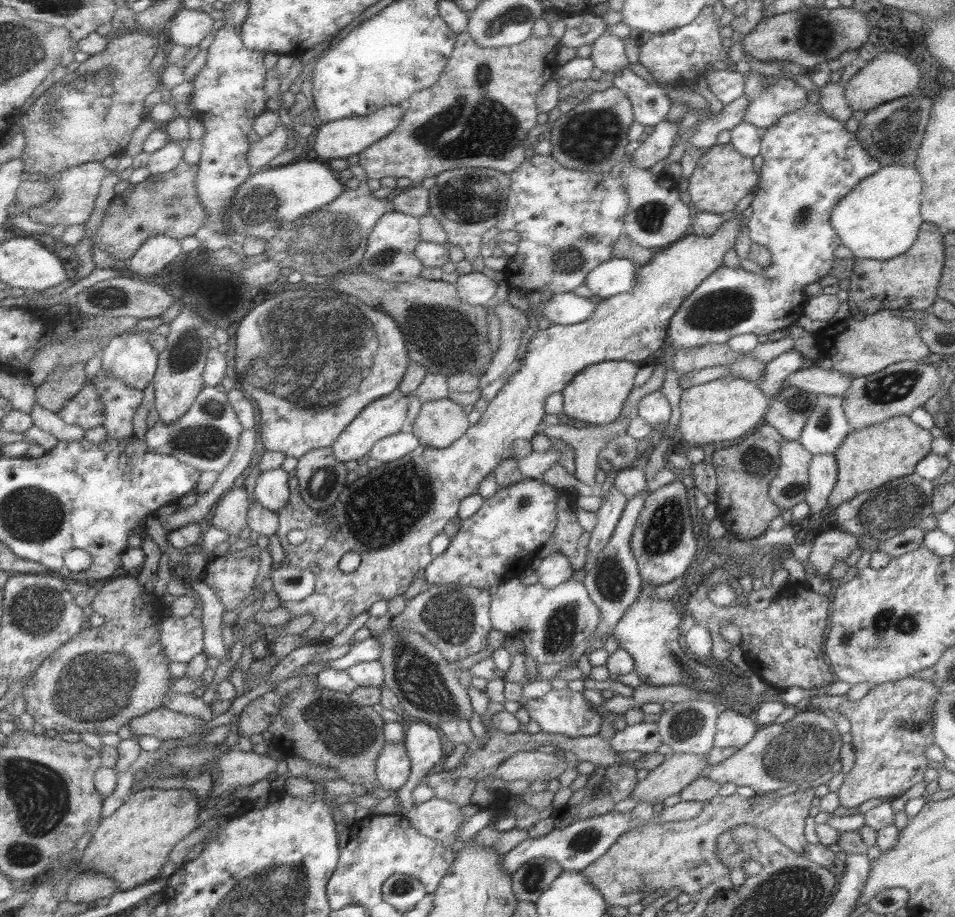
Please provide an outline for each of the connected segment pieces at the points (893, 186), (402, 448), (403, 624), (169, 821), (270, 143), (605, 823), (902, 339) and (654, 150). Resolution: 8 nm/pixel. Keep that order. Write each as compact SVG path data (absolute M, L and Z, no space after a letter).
M880 166L877 172L858 182L834 206L830 214L830 225L854 259L890 260L907 251L913 245L919 227L924 223L920 215L921 176L914 166Z
M399 431L385 438L376 440L368 452L370 461L391 462L406 454L420 445L418 438L411 432Z
M442 584L437 586L427 586L427 589L418 593L415 597L405 600L404 608L401 613L391 617L390 626L397 632L402 628L410 628L428 640L440 653L445 660L458 661L475 654L481 655L486 652L487 633L492 629L488 608L490 607L490 595L485 588L475 588L464 584Z
M147 788L129 795L111 816L105 817L100 826L92 833L89 845L81 853L79 868L85 871L96 871L117 881L116 890L131 890L136 886L157 880L162 877L161 870L166 866L173 848L187 838L195 828L201 825L200 814L203 812L203 800L193 797L189 790L161 790L161 788Z
M277 125L269 134L250 145L246 161L253 170L267 168L269 160L285 150L285 142L290 136L289 130L283 125Z
M610 811L601 816L572 822L565 828L554 828L548 834L534 839L527 837L525 840L519 842L515 848L508 850L503 855L503 865L501 865L501 868L507 874L512 875L513 872L516 872L531 858L543 857L557 863L562 871L581 871L589 863L601 858L609 850L609 847L617 840L617 837L626 831L630 820L635 818L635 816L635 811L631 813L625 812L625 814Z
M880 310L865 316L863 320L846 318L842 321L830 321L828 325L815 334L820 359L829 358L833 370L849 374L851 378L868 376L879 372L889 364L902 360L920 361L930 354L928 346L917 334L913 319L895 316L891 310Z
M661 120L653 127L653 131L647 135L639 147L631 152L631 160L639 168L650 168L655 162L663 160L671 150L677 130L679 130L679 122Z

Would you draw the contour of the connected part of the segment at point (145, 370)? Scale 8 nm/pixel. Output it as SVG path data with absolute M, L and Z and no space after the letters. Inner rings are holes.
M141 333L117 335L101 354L103 371L119 377L140 391L153 384L160 363L160 352Z

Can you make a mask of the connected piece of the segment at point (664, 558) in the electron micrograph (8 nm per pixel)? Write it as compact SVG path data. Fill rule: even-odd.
M679 477L663 486L658 486L653 492L650 492L645 499L643 508L637 515L637 524L633 528L633 534L629 541L632 555L636 560L641 580L648 582L656 587L659 584L671 582L671 580L684 576L685 570L693 564L695 556L695 538L691 527L691 514L689 514L689 505L687 505L687 492Z

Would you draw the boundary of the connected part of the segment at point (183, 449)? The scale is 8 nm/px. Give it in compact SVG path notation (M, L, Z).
M206 386L187 414L174 420L173 424L159 420L146 430L144 439L148 440L156 453L176 456L202 472L221 473L237 452L242 430L241 421L237 411L231 407L228 393L221 392L213 386Z

